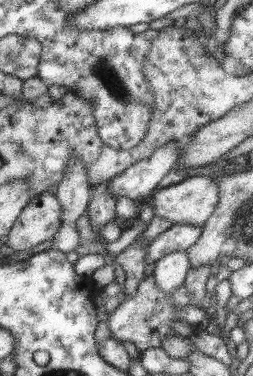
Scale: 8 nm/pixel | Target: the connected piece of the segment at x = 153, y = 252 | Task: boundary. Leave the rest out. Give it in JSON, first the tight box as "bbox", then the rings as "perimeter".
{"bbox":[145,224,202,265],"perimeter":[[[173,224],[149,242],[145,265],[157,261],[162,255],[172,251],[185,251],[198,240],[202,225]]]}

